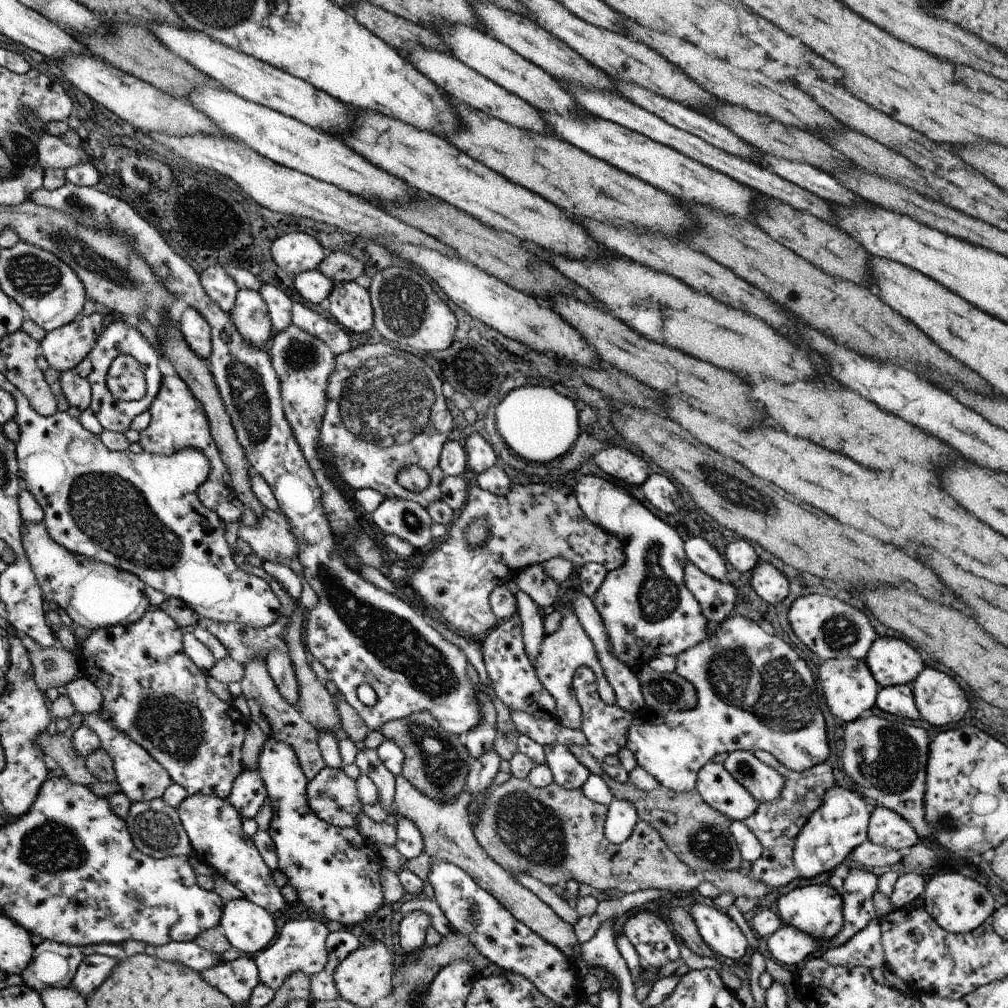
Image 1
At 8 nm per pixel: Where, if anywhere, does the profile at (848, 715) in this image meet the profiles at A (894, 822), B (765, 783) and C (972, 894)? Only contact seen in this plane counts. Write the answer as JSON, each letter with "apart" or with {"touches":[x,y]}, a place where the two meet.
{"A":"apart","B":"apart","C":"apart"}

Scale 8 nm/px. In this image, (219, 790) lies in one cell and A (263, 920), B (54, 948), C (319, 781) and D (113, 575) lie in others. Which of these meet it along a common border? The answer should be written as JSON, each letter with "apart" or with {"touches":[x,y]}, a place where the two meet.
{"A":"apart","B":"apart","C":"apart","D":{"touches":[121,624]}}

